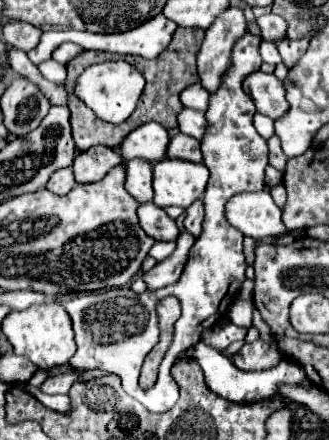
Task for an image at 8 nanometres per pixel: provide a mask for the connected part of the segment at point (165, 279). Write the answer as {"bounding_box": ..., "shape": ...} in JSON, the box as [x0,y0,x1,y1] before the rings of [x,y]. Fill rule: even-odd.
{"bounding_box":[142,232,196,290],"shape":[[[190,232],[180,234],[178,236],[178,250],[170,258],[158,262],[152,270],[142,274],[142,280],[146,282],[148,290],[158,290],[162,286],[170,286],[170,284],[174,284],[180,278],[182,268],[184,268],[186,258],[188,258],[188,250],[192,248],[194,240],[196,238]]]}

